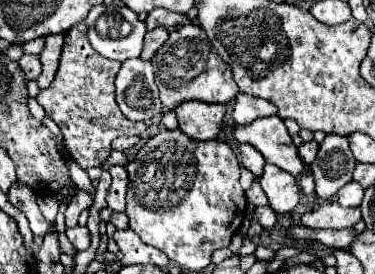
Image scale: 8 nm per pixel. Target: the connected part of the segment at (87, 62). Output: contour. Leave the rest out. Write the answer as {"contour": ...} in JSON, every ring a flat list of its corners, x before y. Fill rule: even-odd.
{"contour":[[81,20,77,22,77,26,73,26,73,30,69,30,69,34,65,34,63,52,59,58,59,70,51,86,37,94,37,102,45,108,47,116,61,128,65,138,63,144,71,154,71,158,83,170,89,170,93,166,101,166,109,158,113,138,123,134,141,136,147,126,143,122,129,122,121,114,115,102,115,86,113,86,121,62,107,60,105,56,97,54,89,46,85,30,87,26]]}

